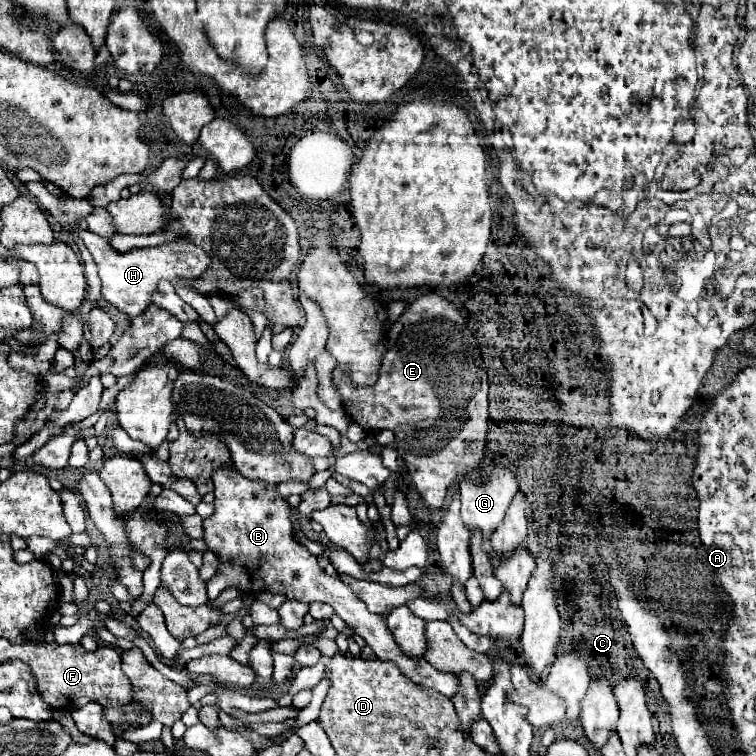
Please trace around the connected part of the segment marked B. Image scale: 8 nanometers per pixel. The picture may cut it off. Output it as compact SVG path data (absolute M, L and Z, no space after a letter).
M219 467L213 473L215 481L215 513L213 517L203 521L203 541L207 547L219 557L219 571L207 583L207 597L215 601L223 589L237 587L241 591L257 593L261 589L285 591L289 599L301 599L305 603L323 601L329 603L335 613L355 629L355 635L363 637L365 643L373 649L373 653L383 661L393 661L401 667L401 671L417 685L425 685L427 689L435 689L441 695L453 699L457 693L459 677L455 673L441 673L425 659L405 657L399 645L393 641L385 619L369 613L365 603L345 585L339 577L331 577L317 565L317 557L313 557L303 545L299 545L291 537L289 523L289 505L277 497L275 485L263 481L251 481L241 477L235 469Z

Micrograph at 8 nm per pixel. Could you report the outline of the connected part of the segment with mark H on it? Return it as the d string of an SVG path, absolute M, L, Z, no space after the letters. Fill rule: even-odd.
M75 229L77 235L81 235L81 239L85 241L89 253L93 255L97 267L99 267L99 277L101 277L101 295L105 301L109 301L111 305L115 305L121 313L129 315L129 317L137 317L141 315L149 305L151 305L151 295L157 291L159 281L171 281L173 287L177 287L175 281L185 281L189 287L193 285L193 281L197 277L201 277L205 273L205 269L209 269L209 255L193 245L193 241L175 241L175 243L165 243L159 247L147 247L147 249L131 249L127 253L119 253L115 251L107 239L91 233L91 231L83 231L83 229Z

